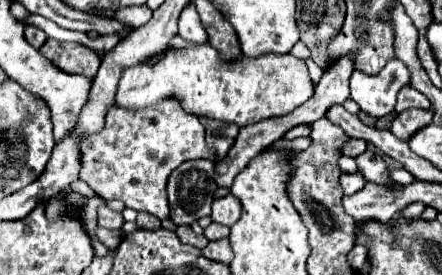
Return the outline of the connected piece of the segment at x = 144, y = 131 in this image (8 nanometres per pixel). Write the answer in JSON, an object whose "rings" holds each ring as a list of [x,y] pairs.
{"rings":[[[162,101],[162,105],[154,105],[154,109],[128,111],[112,107],[110,113],[106,113],[106,129],[82,141],[82,157],[84,161],[80,169],[80,179],[86,181],[94,193],[104,197],[106,201],[120,199],[126,207],[134,211],[146,211],[156,215],[158,219],[170,219],[170,205],[166,199],[168,175],[186,159],[210,159],[210,149],[206,149],[202,137],[202,123],[198,121],[198,117],[184,113],[178,101]]]}

